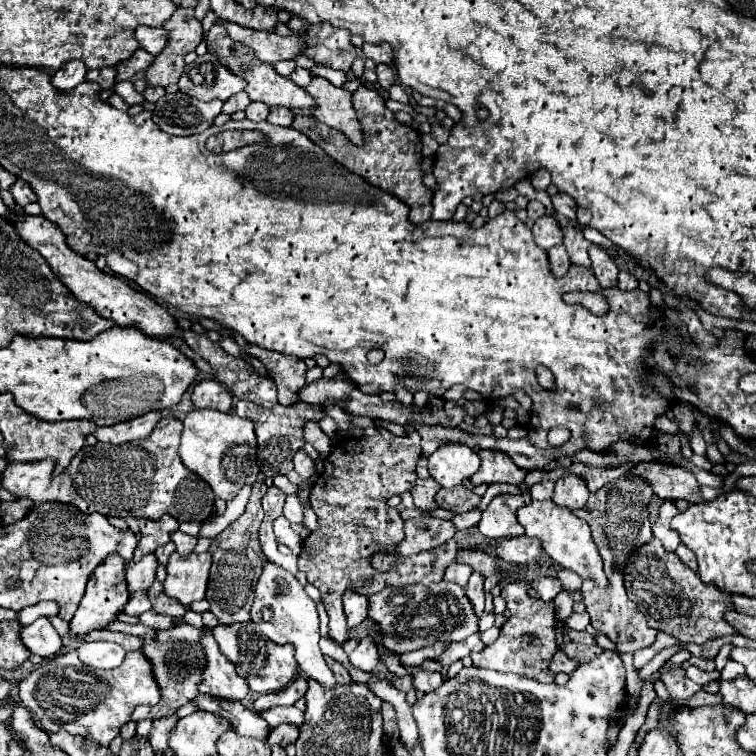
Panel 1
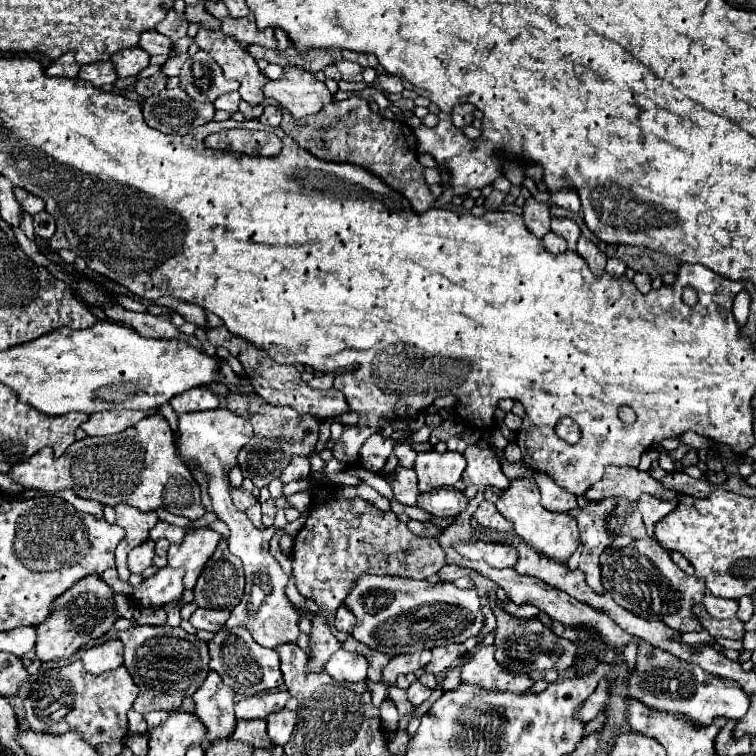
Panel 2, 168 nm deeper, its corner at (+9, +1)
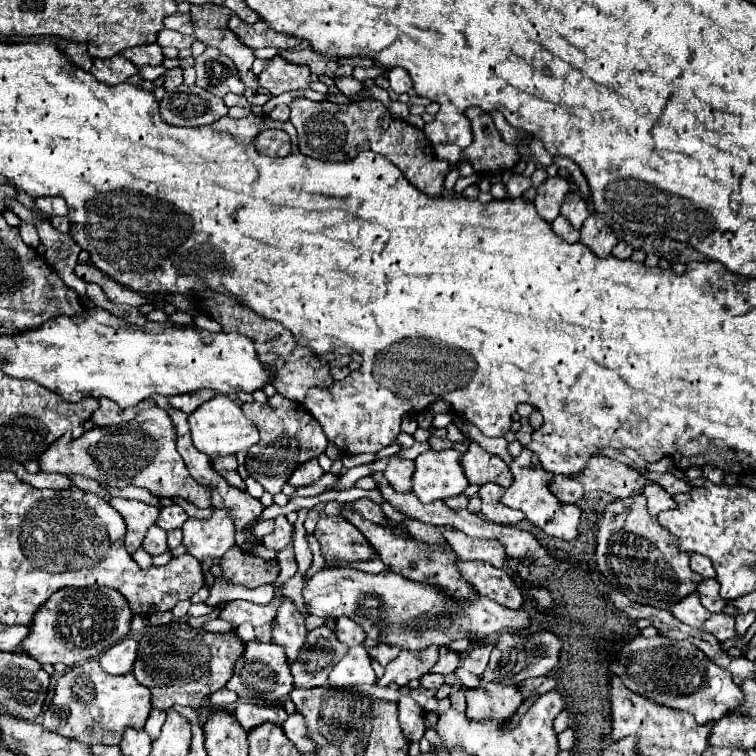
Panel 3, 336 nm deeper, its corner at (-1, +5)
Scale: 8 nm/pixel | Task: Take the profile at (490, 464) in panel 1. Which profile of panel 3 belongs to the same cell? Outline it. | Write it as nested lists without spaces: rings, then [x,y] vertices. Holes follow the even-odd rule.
[[[470,443],[468,451],[460,457],[464,475],[468,483],[484,485],[484,483],[498,483],[502,487],[510,487],[512,473],[508,465],[492,453],[486,453],[478,443]]]

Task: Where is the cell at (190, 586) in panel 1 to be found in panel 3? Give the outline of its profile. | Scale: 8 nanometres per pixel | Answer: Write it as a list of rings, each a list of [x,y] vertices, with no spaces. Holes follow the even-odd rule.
[[[214,509],[208,519],[188,519],[182,531],[182,543],[196,559],[220,559],[220,555],[234,547],[234,521],[226,509]]]

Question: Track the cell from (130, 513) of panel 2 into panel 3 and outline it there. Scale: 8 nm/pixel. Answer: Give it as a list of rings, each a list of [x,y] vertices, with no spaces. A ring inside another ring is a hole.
[[[110,499],[110,505],[124,517],[124,521],[128,525],[126,549],[132,555],[142,545],[142,539],[144,539],[144,533],[148,531],[148,527],[156,523],[160,509],[154,505],[136,501],[136,499]]]

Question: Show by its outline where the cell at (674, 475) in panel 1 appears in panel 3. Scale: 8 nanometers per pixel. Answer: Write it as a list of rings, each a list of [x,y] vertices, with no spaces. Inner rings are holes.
[[[598,455],[590,457],[586,469],[582,469],[582,473],[576,473],[576,479],[588,493],[604,491],[614,497],[632,497],[644,489],[644,477],[638,471],[620,461]]]

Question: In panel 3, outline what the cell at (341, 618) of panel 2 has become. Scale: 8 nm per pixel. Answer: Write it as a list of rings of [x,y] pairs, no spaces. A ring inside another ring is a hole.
[[[342,617],[336,621],[336,629],[334,629],[338,641],[346,647],[354,647],[354,645],[362,645],[366,635],[362,633],[362,627],[356,625],[354,621],[350,621],[348,617]]]

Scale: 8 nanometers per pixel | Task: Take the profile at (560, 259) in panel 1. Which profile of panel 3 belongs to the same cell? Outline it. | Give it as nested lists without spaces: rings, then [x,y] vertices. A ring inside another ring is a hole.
[[[558,215],[558,217],[552,221],[552,229],[554,229],[564,241],[568,241],[568,243],[580,241],[580,231],[574,229],[562,215]]]

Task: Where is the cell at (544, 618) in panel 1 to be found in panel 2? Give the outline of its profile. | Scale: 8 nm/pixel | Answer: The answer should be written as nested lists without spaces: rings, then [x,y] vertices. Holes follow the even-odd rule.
[[[484,647],[480,649],[464,667],[462,667],[462,681],[480,685],[490,691],[514,691],[524,693],[530,691],[534,681],[528,673],[508,673],[506,669],[500,669],[500,663],[494,659],[496,647]]]

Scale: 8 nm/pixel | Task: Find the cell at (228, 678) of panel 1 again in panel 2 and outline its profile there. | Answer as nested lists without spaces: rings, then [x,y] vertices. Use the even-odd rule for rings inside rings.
[[[214,671],[208,673],[202,687],[194,693],[192,699],[196,703],[196,715],[208,727],[206,743],[232,735],[236,725],[234,695],[236,693],[232,693],[232,689],[228,689]]]

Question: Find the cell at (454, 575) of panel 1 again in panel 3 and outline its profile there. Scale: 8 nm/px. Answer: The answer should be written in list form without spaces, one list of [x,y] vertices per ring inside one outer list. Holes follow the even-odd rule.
[[[477,560],[458,561],[457,565],[462,577],[470,585],[474,585],[474,589],[480,595],[496,599],[500,605],[506,605],[508,609],[522,607],[524,599],[520,597],[520,591],[514,589],[514,583],[510,581],[508,573],[503,568],[496,568],[488,562]]]

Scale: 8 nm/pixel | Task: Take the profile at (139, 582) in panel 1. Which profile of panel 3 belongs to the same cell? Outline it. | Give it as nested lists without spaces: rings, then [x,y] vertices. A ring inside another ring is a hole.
[[[152,525],[152,527],[146,531],[146,537],[144,537],[142,547],[144,547],[150,555],[164,553],[164,551],[168,549],[168,545],[166,545],[166,531],[160,529],[158,525]]]

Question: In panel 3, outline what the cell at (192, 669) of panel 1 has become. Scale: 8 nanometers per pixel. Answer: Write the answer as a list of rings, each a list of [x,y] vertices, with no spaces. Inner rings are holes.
[[[172,621],[168,625],[148,629],[150,631],[146,631],[146,635],[140,639],[138,659],[132,669],[134,677],[138,683],[150,689],[152,699],[170,699],[176,705],[206,707],[208,697],[222,689],[226,681],[230,681],[234,673],[234,663],[244,649],[244,641],[238,639],[236,631],[228,633],[190,631],[190,625],[186,621]]]

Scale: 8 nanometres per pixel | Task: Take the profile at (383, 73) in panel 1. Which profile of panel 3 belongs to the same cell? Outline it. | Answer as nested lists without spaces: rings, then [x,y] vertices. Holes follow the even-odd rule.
[[[402,67],[390,69],[388,79],[390,79],[390,87],[392,87],[398,95],[412,89],[412,79],[410,79],[410,75],[406,73],[406,69],[402,69]]]

